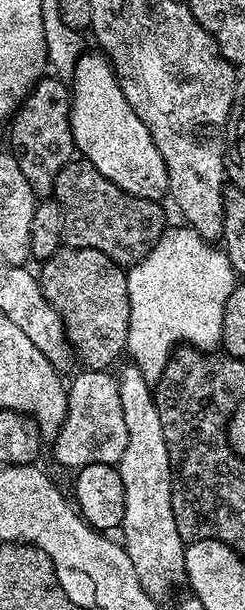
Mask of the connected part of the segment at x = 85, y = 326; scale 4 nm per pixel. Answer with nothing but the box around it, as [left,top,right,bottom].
[40,246,130,371]

